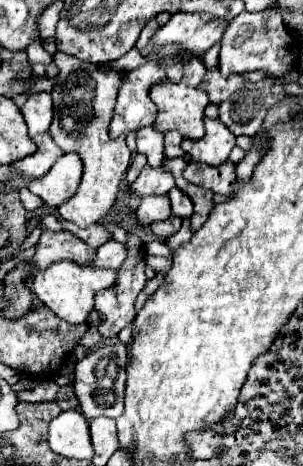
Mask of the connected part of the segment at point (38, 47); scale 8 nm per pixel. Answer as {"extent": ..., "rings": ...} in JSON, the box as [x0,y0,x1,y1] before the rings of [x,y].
{"extent":[26,40,54,66],"rings":[[[36,40],[26,49],[27,59],[31,65],[43,64],[45,66],[54,61],[54,56],[50,55],[42,46],[41,41]]]}

